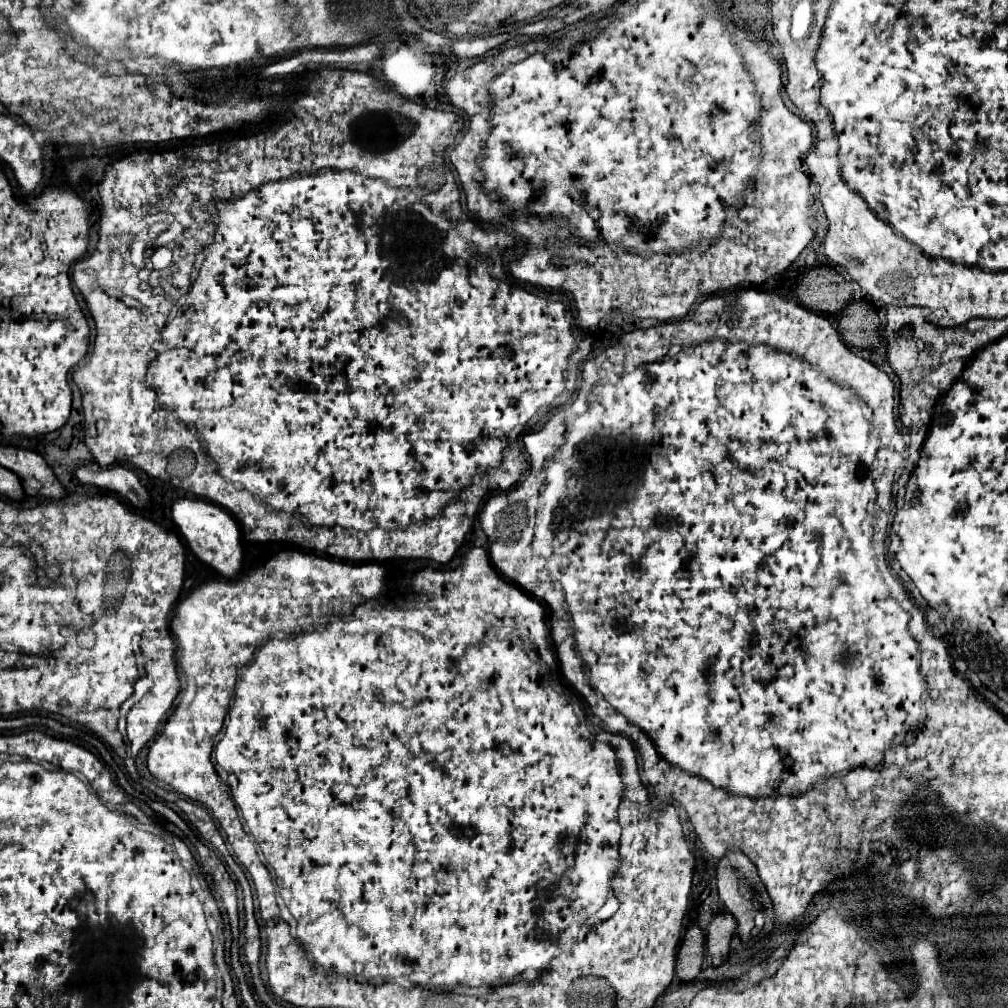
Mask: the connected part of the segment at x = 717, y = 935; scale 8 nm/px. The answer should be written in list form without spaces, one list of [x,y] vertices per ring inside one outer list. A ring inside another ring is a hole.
[[[717,916],[707,930],[707,952],[713,958],[713,964],[719,964],[727,958],[729,942],[735,932],[735,920],[731,916]]]

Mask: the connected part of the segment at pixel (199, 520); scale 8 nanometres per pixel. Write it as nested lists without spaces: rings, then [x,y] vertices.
[[[177,498],[171,506],[171,514],[173,514],[173,522],[179,528],[185,544],[191,548],[191,552],[201,562],[217,570],[223,578],[239,576],[239,572],[243,570],[241,528],[227,510],[211,502],[199,500],[199,498]]]

